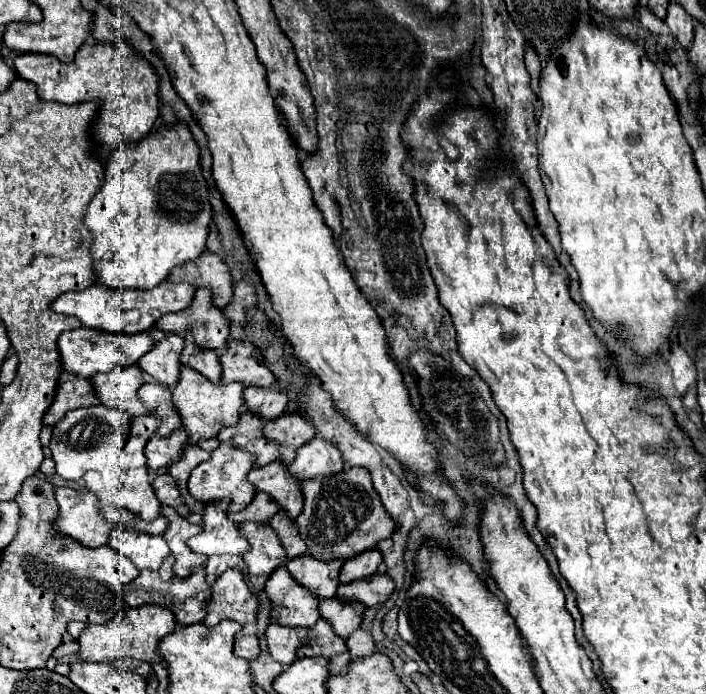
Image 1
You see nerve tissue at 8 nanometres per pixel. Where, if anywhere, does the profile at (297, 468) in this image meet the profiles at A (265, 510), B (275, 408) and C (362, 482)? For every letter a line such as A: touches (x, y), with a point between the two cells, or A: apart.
A: apart
B: apart
C: touches (322, 477)

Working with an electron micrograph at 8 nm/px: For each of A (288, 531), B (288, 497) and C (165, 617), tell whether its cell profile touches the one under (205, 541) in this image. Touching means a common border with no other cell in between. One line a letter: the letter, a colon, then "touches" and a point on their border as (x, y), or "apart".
A: apart
B: apart
C: apart

